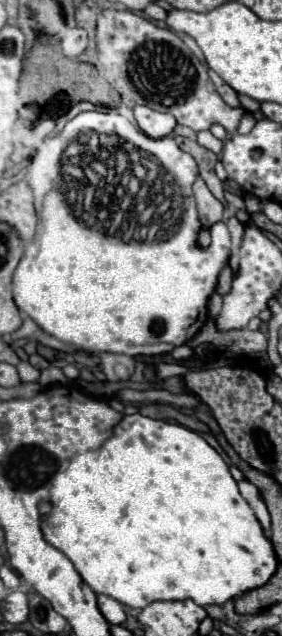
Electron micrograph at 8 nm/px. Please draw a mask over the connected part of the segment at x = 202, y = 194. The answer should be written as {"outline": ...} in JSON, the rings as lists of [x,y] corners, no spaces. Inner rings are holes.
{"outline":[[[198,177],[194,183],[194,197],[196,197],[196,209],[202,223],[202,229],[198,233],[198,247],[206,249],[210,245],[210,227],[218,221],[222,221],[222,203],[208,191],[206,183]]]}

